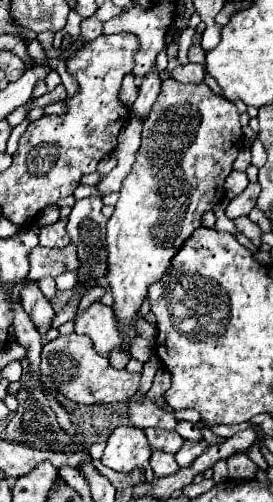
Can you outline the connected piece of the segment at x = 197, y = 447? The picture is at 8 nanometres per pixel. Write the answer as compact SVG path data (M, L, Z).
M199 440L199 442L183 442L183 448L179 450L179 454L175 454L175 460L179 466L189 466L199 454L203 454L203 450L207 448L207 442L205 440Z

